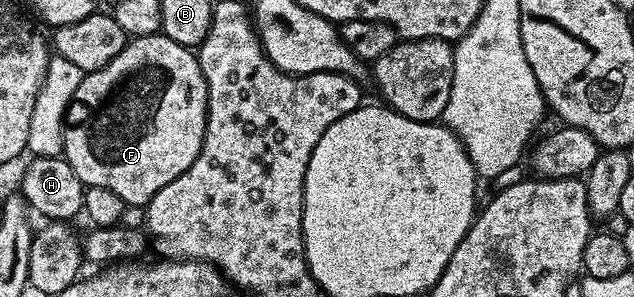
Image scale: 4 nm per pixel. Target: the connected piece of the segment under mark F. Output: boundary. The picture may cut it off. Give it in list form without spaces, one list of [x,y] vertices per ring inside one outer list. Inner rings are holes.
[[[163,34],[139,35],[130,38],[125,48],[115,57],[115,61],[107,61],[103,69],[82,74],[79,89],[75,89],[75,97],[69,103],[69,108],[63,120],[63,158],[71,165],[79,181],[85,187],[98,187],[99,189],[111,189],[130,207],[145,207],[163,185],[171,185],[175,177],[179,177],[199,157],[199,149],[203,149],[203,137],[207,129],[207,81],[203,77],[203,69],[199,65],[196,54],[190,48],[179,45],[179,41],[171,41],[171,37]]]

